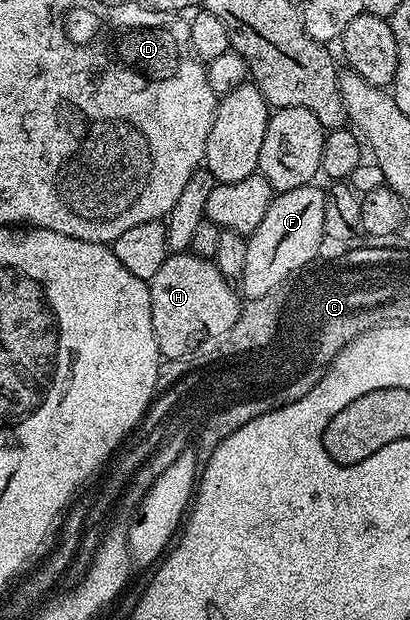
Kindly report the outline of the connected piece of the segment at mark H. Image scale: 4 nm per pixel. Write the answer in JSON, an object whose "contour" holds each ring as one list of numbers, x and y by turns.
{"contour":[[190,253,168,254,165,265,157,269,149,286,153,333,157,337,159,354,164,360,177,361,180,351,200,339,200,334,216,335,237,327,241,314,240,292,231,288,234,286,210,259]]}

